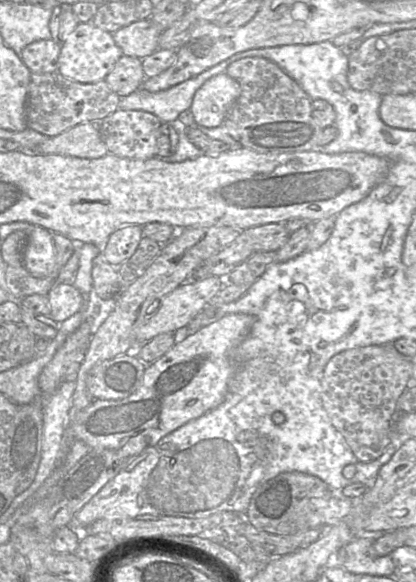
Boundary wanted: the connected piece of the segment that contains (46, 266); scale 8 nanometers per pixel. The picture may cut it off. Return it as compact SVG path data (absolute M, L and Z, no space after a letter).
M33 225L24 232L28 237L23 257L24 267L36 278L45 278L56 272L54 233L37 225Z

